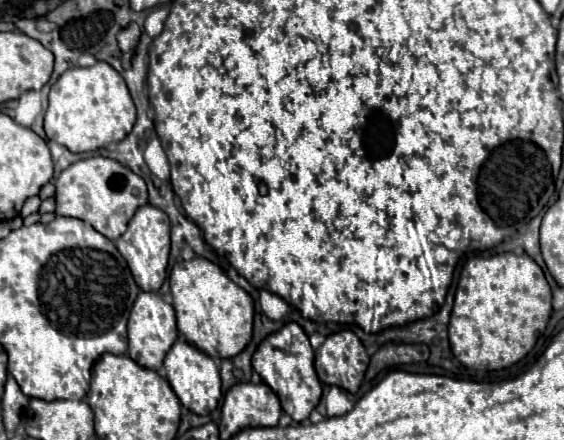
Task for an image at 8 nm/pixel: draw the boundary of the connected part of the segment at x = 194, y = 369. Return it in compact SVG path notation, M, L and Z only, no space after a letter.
M178 340L170 348L170 352L166 354L164 368L166 368L166 378L168 378L172 390L176 392L176 396L182 402L184 408L192 410L198 416L204 416L206 410L208 412L216 410L218 400L222 398L222 388L220 388L220 370L218 370L218 364L210 356L202 354L200 350L196 350L188 342Z

